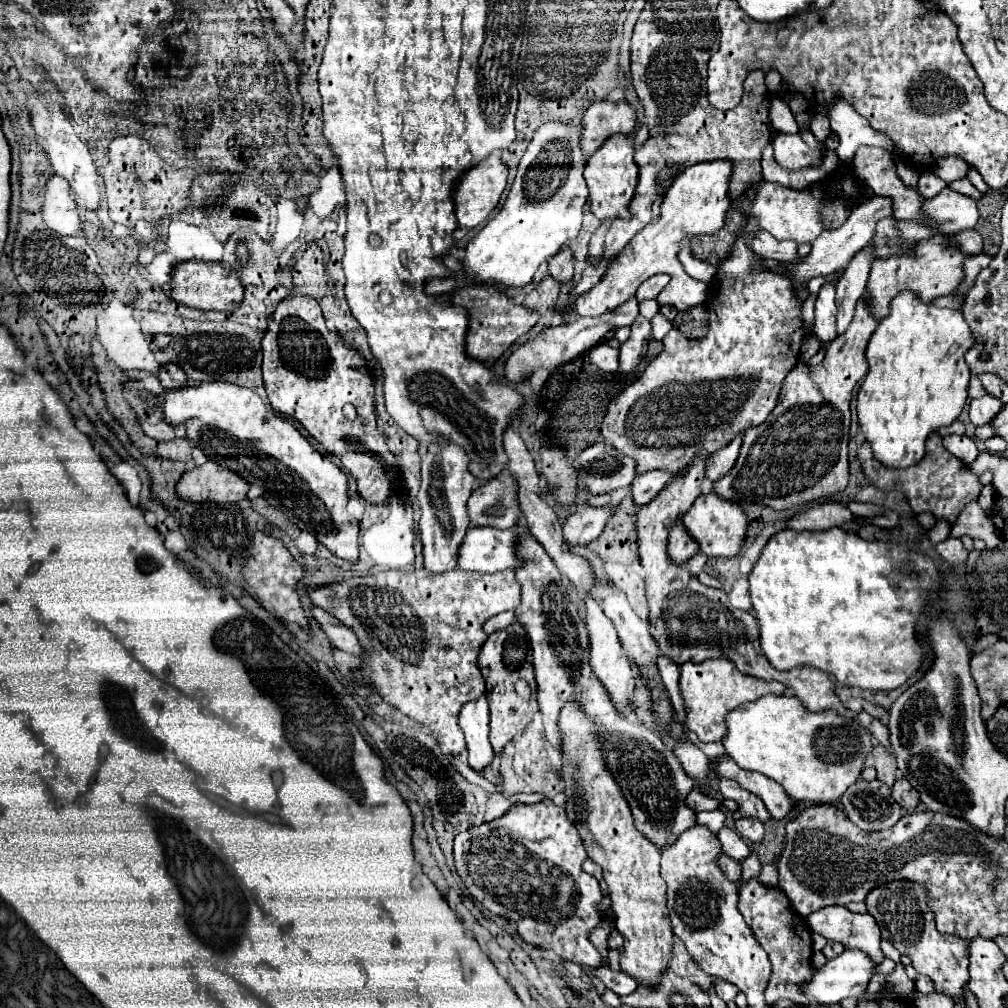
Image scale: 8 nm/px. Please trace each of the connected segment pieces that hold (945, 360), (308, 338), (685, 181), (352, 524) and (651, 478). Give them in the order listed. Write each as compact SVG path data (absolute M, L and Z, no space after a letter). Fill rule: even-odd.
M898 293L898 295L890 301L890 313L888 313L888 317L878 323L878 329L876 329L874 335L870 337L870 345L866 347L866 359L868 359L870 369L868 369L868 373L866 373L866 377L862 379L862 385L860 385L860 389L858 389L858 419L860 419L860 427L862 427L862 431L864 431L866 441L870 441L870 445L872 445L874 457L876 457L882 465L886 465L886 467L910 467L910 465L918 463L918 461L924 457L924 441L926 441L926 437L928 437L932 431L936 431L938 427L950 425L950 423L962 413L964 403L966 403L966 397L968 397L966 389L968 389L968 381L970 381L970 369L968 369L968 363L966 363L964 355L966 355L968 349L972 349L972 347L978 345L978 343L980 343L980 339L974 337L974 333L972 333L972 329L968 327L968 323L966 323L966 319L964 319L964 315L962 315L960 309L938 307L938 305L934 305L932 301L930 301L930 303L924 303L918 293Z
M290 295L280 301L276 311L268 319L268 331L262 339L262 373L264 373L264 387L270 399L272 409L282 415L294 417L304 425L304 429L332 455L336 455L342 465L350 471L356 479L358 495L368 503L384 503L390 493L398 493L402 489L402 477L398 471L398 461L394 453L388 449L386 441L382 439L376 427L376 413L374 413L374 385L372 375L366 369L364 359L348 347L336 333L328 331L326 321L322 317L320 305L314 297L300 297ZM282 327L282 353L278 345Z
M710 161L710 163L696 163L684 169L680 173L672 187L666 191L662 201L662 217L640 233L620 251L620 255L612 261L606 275L600 279L596 287L582 293L576 299L576 311L584 317L598 317L608 311L614 311L622 303L626 303L630 297L634 297L638 285L646 281L648 277L656 273L668 273L672 275L672 281L660 292L657 297L659 305L674 305L680 311L688 311L690 307L706 301L708 285L702 281L696 281L688 277L676 259L676 253L682 247L682 239L688 235L700 235L700 233L716 233L724 225L724 215L730 207L728 201L728 173L730 173L728 161Z
M204 381L198 385L186 385L180 389L164 391L162 395L148 399L154 407L160 407L164 413L164 421L172 427L184 427L186 439L192 441L198 449L202 449L210 461L232 469L236 475L246 479L250 485L258 483L264 491L262 497L274 509L286 513L286 519L298 525L302 531L308 531L318 537L322 545L326 545L334 555L356 561L358 559L358 521L346 511L348 493L346 493L346 475L324 455L320 455L308 439L282 415L270 411L264 401L250 389L238 387L226 381Z
M648 471L642 475L636 475L630 489L632 489L632 497L634 503L638 507L646 505L648 501L652 501L652 497L670 481L670 477L676 477L680 473L664 473L664 471Z

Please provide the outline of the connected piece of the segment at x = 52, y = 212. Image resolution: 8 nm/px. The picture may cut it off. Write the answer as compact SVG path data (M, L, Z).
M48 177L46 195L42 203L42 219L44 223L60 233L60 235L80 235L80 211L68 193L68 183L62 177Z

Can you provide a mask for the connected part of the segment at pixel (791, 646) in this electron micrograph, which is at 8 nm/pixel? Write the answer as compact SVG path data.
M832 527L826 531L784 529L784 531L778 531L776 535L772 535L770 541L764 545L760 557L754 563L754 569L748 575L748 583L750 583L752 605L756 611L758 625L760 625L760 647L764 651L764 655L768 657L768 661L780 671L788 671L788 669L796 669L796 667L814 667L814 669L834 675L840 683L846 683L850 687L890 691L890 689L896 689L902 683L906 683L920 667L920 659L922 659L924 651L918 645L914 631L916 631L916 621L920 617L920 611L926 605L928 591L938 587L938 569L930 559L906 553L906 547L898 547L898 545L890 547L886 543L870 543L870 541L860 539L856 533L850 533L850 531L844 533L840 527Z

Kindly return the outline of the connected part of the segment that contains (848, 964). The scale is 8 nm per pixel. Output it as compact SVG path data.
M846 949L824 967L814 969L812 977L800 983L800 993L816 999L820 1005L840 1003L846 997L860 997L872 977L874 963L856 949Z

